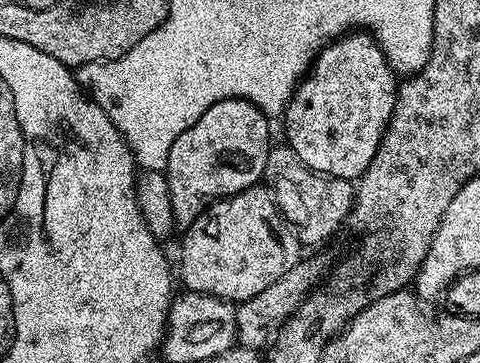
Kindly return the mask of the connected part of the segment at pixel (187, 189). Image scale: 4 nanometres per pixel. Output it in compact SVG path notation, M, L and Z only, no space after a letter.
M229 98L220 100L220 104L212 104L212 108L208 108L208 112L188 128L188 132L180 132L180 136L176 136L176 144L172 144L168 152L164 173L168 180L168 196L172 198L174 221L179 227L190 226L206 211L206 207L221 198L230 198L236 192L244 192L263 181L272 145L270 122L268 115L260 112L256 104L243 98Z

